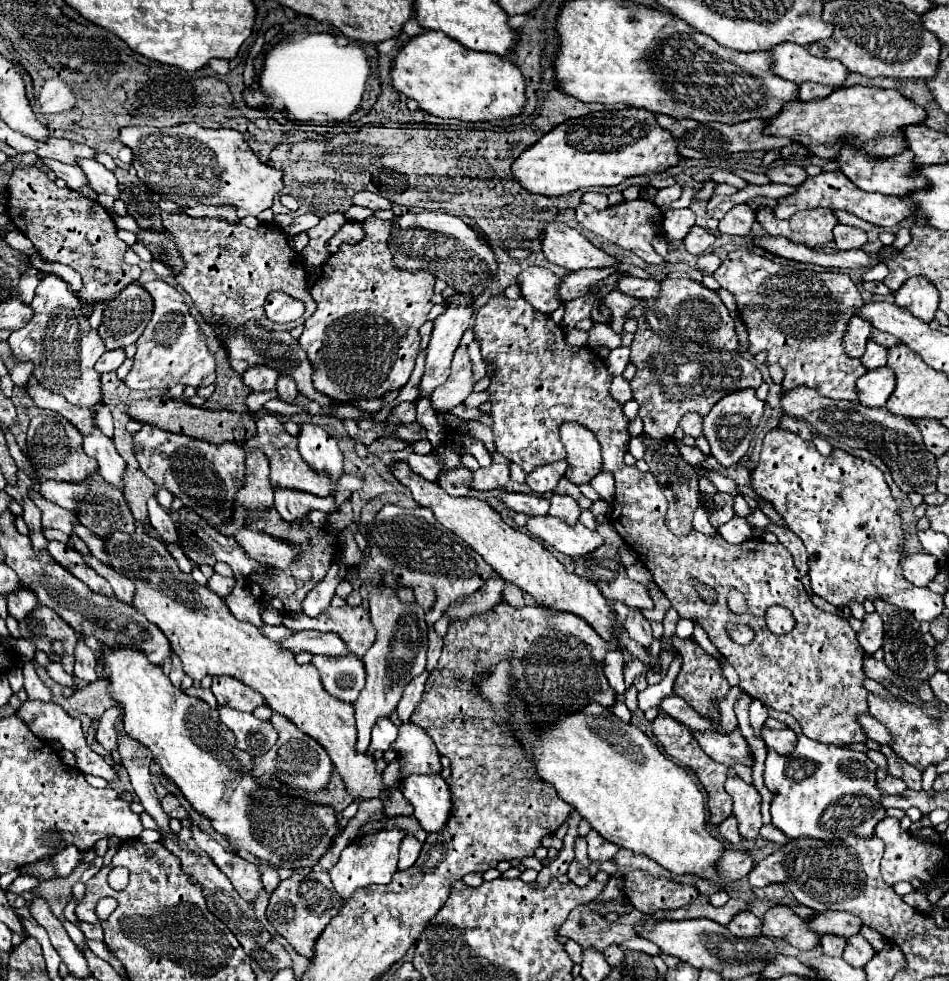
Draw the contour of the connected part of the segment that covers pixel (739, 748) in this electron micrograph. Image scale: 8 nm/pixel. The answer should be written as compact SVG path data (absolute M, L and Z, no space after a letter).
M735 729L731 735L719 735L719 733L695 733L699 745L707 755L711 755L717 763L723 763L727 767L733 767L735 763L743 763L747 767L753 767L753 757L749 753L749 747L745 739L741 737L739 729Z

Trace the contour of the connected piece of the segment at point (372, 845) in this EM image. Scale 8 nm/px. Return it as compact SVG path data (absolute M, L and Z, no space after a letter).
M383 829L373 835L359 835L349 847L343 849L337 865L329 871L329 877L335 885L335 891L347 899L355 893L359 887L367 887L373 883L387 885L391 883L391 877L397 871L397 859L399 859L399 845L407 833L403 829Z

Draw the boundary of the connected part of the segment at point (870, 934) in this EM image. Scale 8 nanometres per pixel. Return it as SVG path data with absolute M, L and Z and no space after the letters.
M863 927L863 929L861 929L861 935L863 935L871 945L873 945L875 951L881 951L881 949L885 947L885 943L887 943L885 937L883 937L881 933L875 933L875 931L869 929L869 927Z

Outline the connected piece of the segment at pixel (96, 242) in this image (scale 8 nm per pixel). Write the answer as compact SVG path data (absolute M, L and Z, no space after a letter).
M35 165L13 171L9 181L7 213L15 227L31 239L43 259L69 265L83 277L79 297L87 303L109 301L141 275L137 265L125 263L123 255L127 245L117 237L115 221L105 207L69 187L59 189Z

